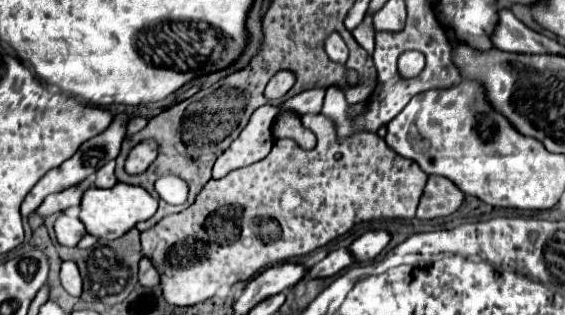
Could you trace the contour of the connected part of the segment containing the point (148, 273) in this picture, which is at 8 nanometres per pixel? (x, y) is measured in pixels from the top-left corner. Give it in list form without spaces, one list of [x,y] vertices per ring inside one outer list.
[[[142,258],[140,264],[138,264],[138,284],[144,286],[144,288],[152,288],[152,286],[158,286],[160,282],[160,276],[158,276],[158,270],[150,264],[148,258]]]

